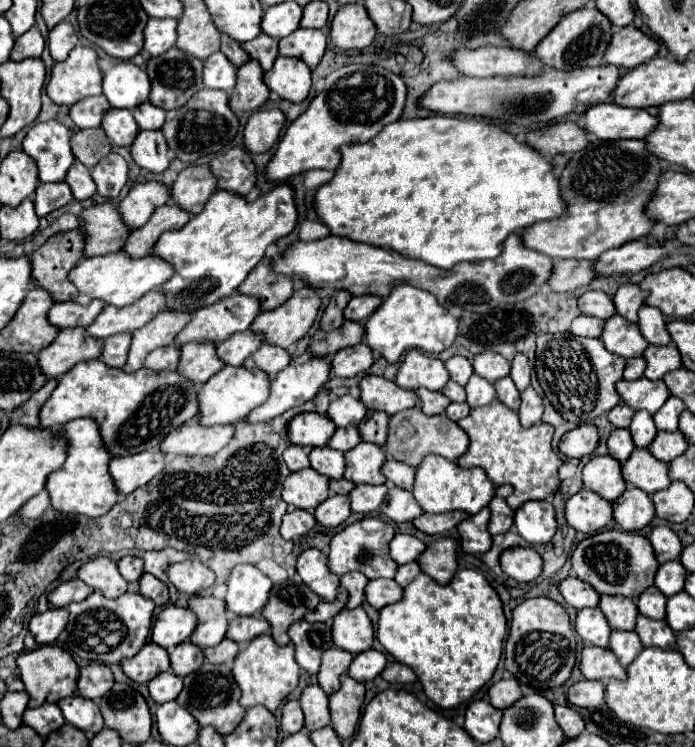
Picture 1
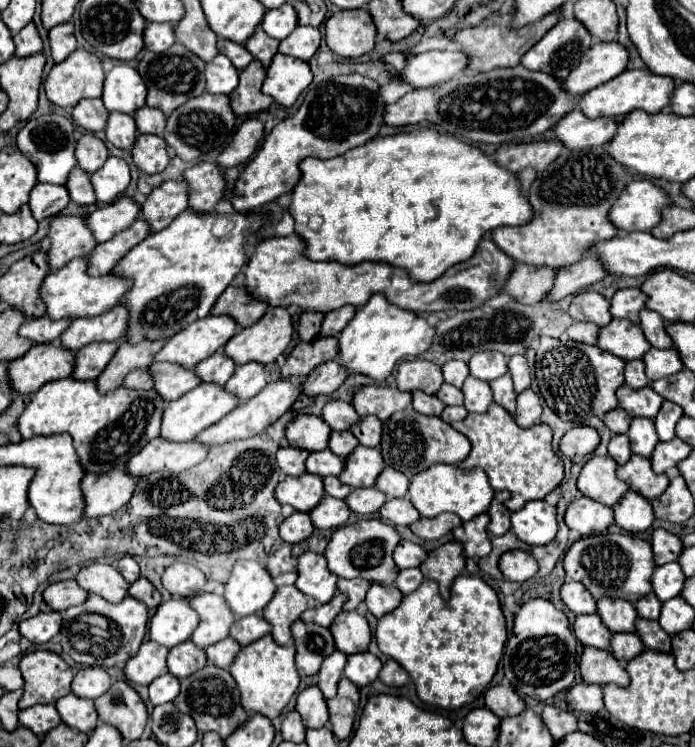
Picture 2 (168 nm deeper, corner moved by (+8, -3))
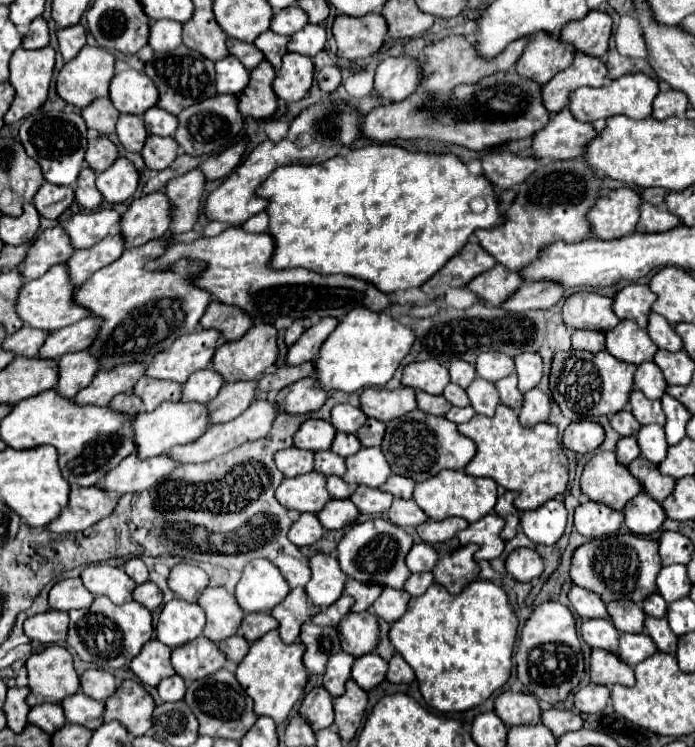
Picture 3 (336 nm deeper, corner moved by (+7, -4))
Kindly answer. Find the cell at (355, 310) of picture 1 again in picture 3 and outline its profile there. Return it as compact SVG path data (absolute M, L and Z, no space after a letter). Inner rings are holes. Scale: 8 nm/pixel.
M327 316L327 318L321 318L309 330L305 330L303 336L287 350L285 364L297 366L297 364L303 364L303 362L311 362L317 356L321 342L325 342L325 338L333 332L333 326L337 326L337 320Z

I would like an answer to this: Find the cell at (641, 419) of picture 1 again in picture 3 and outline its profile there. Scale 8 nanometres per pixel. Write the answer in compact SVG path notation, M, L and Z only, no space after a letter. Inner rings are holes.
M641 426L639 434L637 434L637 442L641 446L641 454L645 458L649 458L655 464L661 464L665 460L667 454L667 440L665 440L665 432L661 426Z

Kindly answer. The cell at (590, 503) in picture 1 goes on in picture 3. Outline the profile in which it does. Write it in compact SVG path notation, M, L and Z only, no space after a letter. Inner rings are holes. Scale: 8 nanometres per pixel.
M585 502L575 508L575 528L585 538L601 538L621 528L623 514L599 502Z

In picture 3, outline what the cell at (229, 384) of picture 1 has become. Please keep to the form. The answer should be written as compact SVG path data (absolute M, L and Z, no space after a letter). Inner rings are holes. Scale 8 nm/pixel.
M163 402L153 412L135 414L133 418L133 434L135 434L133 442L137 446L135 454L141 460L165 454L173 446L195 442L207 428L209 428L207 406L201 406L197 402Z

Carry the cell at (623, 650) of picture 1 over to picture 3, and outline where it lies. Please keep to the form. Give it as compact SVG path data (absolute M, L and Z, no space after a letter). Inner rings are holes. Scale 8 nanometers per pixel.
M619 634L619 650L617 656L627 662L629 666L637 666L645 658L653 656L657 652L655 642L645 634Z

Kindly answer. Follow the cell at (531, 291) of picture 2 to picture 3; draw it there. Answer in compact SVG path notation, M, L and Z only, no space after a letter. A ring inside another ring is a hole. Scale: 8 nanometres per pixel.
M495 264L491 270L487 270L485 274L479 274L477 278L473 278L473 282L469 282L469 288L475 296L479 296L483 302L487 302L489 306L499 306L499 302L507 300L513 290L517 290L523 284L521 274L519 272L511 272L501 264Z

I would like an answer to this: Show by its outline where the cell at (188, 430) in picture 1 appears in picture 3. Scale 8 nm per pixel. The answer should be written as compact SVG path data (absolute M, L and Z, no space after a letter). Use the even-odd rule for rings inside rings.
M131 454L117 468L105 474L105 480L99 484L99 488L119 496L145 492L149 490L149 486L167 476L175 466L177 462L173 462L169 456L165 458L165 454L147 460L139 460L137 456Z

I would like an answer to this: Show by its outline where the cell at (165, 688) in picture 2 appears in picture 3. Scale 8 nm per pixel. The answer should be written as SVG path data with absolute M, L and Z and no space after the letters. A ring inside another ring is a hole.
M171 676L171 678L165 678L159 686L159 696L165 700L165 702L177 702L177 700L183 700L185 696L185 690L187 690L187 684L181 676Z

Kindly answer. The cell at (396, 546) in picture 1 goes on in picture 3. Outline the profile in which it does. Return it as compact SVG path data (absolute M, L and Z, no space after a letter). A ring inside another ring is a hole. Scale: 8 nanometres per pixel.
M413 544L407 554L407 566L411 572L429 572L437 564L439 556L429 544Z

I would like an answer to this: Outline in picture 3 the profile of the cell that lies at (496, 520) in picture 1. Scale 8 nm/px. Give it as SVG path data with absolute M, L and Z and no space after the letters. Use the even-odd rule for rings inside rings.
M501 492L497 504L495 504L495 512L505 518L505 528L501 532L503 540L511 540L517 534L517 526L519 526L519 510L513 506L513 500L517 498L517 494L511 492Z

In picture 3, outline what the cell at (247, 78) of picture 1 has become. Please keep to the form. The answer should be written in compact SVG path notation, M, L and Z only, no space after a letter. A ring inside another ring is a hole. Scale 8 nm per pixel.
M263 60L253 72L249 86L239 96L239 110L247 118L267 120L277 110L277 94L271 84L275 80L275 68Z

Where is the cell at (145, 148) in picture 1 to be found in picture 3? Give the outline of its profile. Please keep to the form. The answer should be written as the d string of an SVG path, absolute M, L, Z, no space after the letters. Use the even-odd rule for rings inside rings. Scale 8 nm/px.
M149 136L141 154L145 158L147 168L151 168L151 170L165 170L177 158L179 146L177 146L177 142L173 138Z

